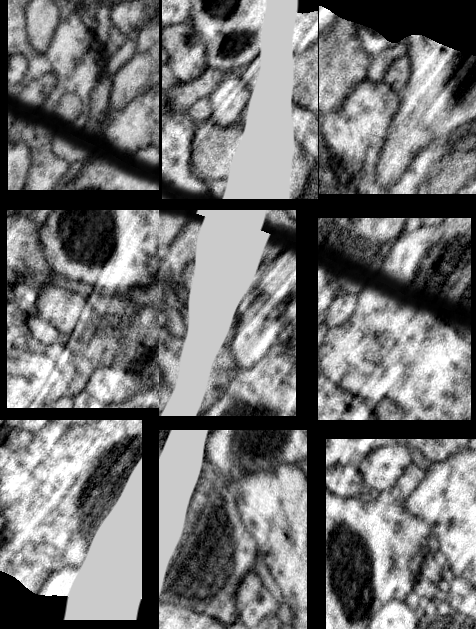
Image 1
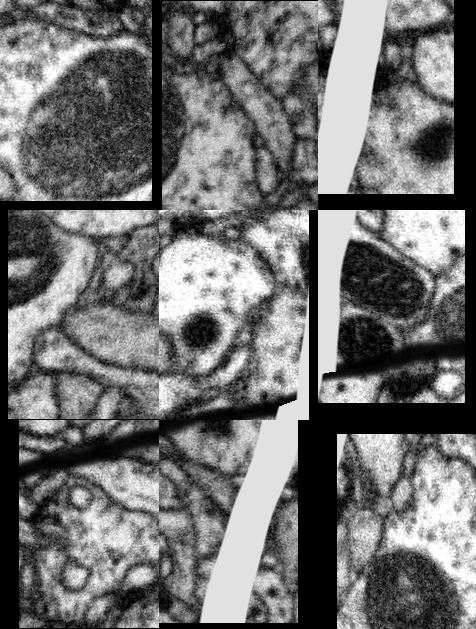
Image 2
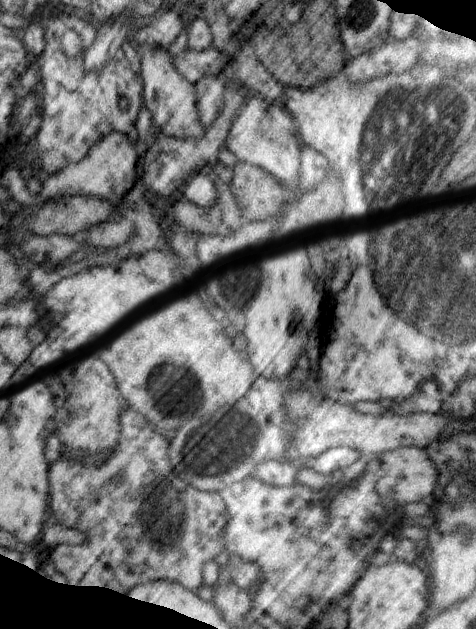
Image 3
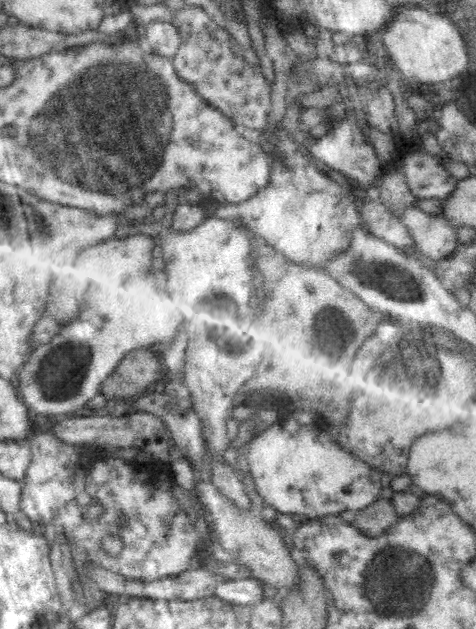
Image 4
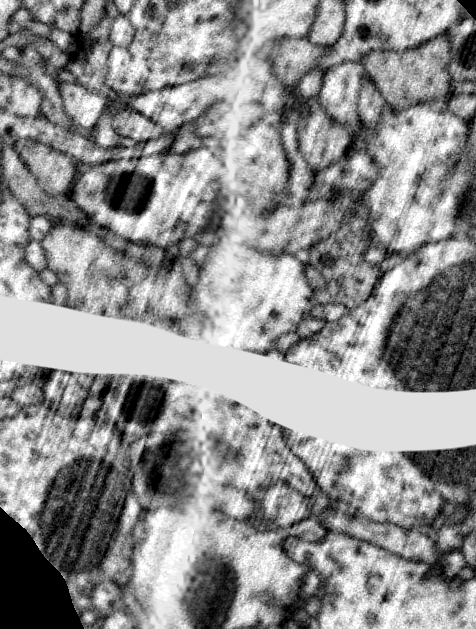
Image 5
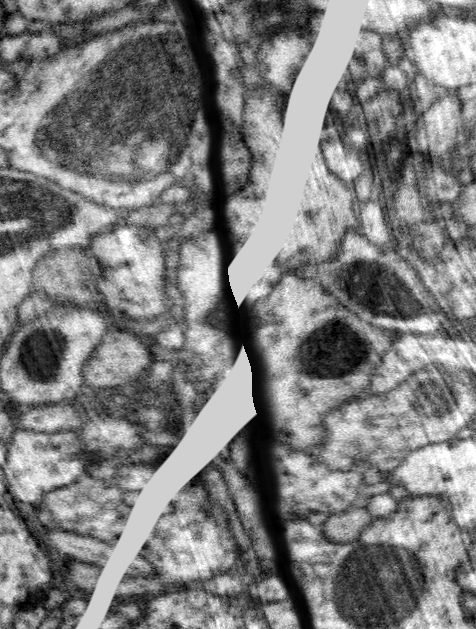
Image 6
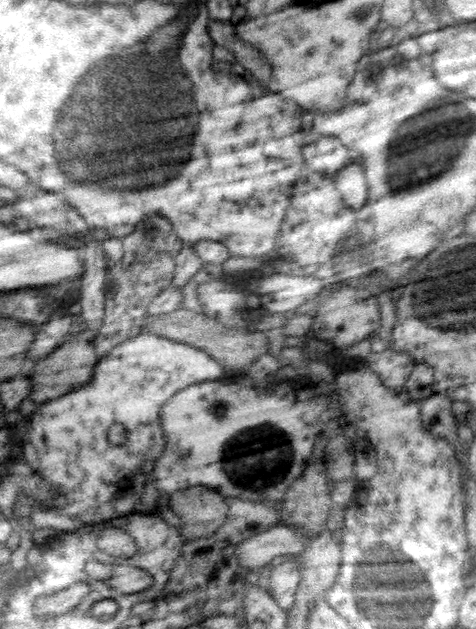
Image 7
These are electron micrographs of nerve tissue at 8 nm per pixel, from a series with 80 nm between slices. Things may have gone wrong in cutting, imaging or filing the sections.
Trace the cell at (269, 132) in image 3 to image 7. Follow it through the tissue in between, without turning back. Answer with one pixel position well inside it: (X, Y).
(13, 392)

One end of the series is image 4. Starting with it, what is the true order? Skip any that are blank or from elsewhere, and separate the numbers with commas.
4, 6, 3, 2, 5, 1, 7

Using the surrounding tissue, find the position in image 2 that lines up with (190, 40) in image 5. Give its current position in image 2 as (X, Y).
(85, 534)

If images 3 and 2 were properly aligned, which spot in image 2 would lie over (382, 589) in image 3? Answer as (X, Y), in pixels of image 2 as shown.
(438, 70)

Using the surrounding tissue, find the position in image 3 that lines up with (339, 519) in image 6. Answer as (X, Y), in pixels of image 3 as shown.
(19, 353)

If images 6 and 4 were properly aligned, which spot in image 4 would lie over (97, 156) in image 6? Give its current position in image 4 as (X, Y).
(83, 168)

